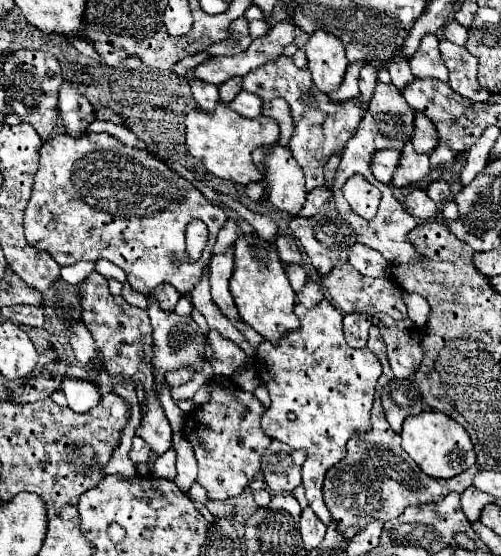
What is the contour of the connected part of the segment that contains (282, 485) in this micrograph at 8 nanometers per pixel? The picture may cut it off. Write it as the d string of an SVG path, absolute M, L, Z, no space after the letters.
M272 440L262 460L262 474L270 490L274 494L284 494L292 492L298 484L302 484L300 468L304 460L306 460L304 450L292 450L284 446L280 440Z

